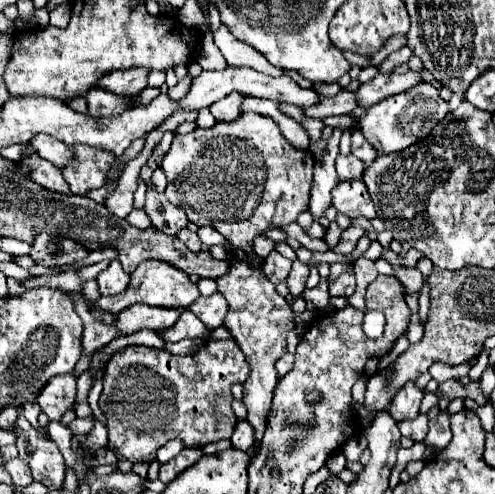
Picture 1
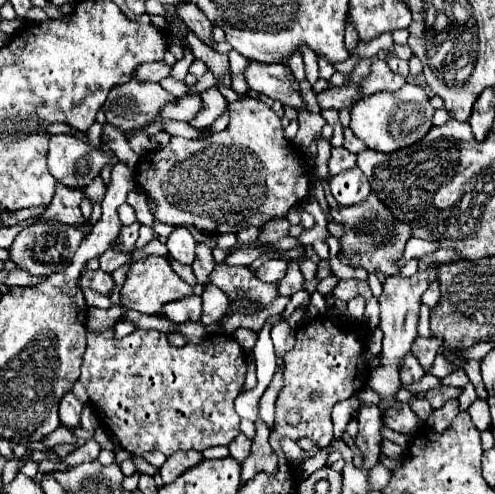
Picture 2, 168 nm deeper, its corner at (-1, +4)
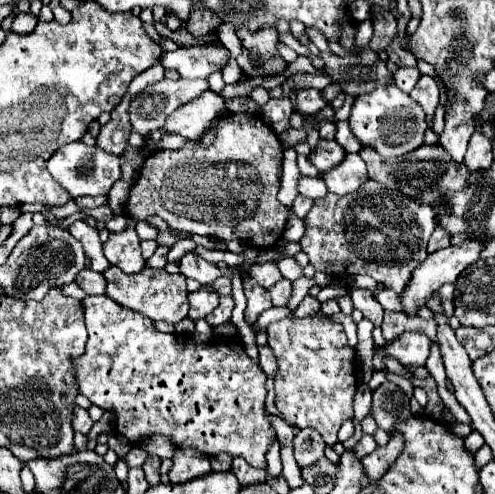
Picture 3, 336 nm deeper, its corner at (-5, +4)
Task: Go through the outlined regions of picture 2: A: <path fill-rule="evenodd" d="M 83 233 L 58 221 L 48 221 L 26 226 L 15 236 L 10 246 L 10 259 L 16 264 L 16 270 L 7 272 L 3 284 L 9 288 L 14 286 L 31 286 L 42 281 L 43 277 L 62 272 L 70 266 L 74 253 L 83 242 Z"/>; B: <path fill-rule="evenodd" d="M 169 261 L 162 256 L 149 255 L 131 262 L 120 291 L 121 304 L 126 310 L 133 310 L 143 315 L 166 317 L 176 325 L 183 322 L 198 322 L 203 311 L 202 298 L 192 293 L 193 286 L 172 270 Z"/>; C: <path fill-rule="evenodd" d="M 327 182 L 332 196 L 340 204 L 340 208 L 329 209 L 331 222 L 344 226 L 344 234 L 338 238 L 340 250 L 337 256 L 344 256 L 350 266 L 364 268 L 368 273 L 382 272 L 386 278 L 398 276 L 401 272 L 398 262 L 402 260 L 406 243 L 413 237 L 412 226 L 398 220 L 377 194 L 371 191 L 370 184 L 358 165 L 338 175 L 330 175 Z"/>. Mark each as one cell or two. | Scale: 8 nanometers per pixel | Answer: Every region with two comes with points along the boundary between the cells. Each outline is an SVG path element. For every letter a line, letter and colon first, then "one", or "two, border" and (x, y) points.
A: two, border (17, 269), (25, 269), (31, 275), (42, 277)
B: two, border (192, 294), (169, 301), (163, 307), (163, 315)
C: two, border (370, 190), (369, 194), (359, 203), (340, 206)

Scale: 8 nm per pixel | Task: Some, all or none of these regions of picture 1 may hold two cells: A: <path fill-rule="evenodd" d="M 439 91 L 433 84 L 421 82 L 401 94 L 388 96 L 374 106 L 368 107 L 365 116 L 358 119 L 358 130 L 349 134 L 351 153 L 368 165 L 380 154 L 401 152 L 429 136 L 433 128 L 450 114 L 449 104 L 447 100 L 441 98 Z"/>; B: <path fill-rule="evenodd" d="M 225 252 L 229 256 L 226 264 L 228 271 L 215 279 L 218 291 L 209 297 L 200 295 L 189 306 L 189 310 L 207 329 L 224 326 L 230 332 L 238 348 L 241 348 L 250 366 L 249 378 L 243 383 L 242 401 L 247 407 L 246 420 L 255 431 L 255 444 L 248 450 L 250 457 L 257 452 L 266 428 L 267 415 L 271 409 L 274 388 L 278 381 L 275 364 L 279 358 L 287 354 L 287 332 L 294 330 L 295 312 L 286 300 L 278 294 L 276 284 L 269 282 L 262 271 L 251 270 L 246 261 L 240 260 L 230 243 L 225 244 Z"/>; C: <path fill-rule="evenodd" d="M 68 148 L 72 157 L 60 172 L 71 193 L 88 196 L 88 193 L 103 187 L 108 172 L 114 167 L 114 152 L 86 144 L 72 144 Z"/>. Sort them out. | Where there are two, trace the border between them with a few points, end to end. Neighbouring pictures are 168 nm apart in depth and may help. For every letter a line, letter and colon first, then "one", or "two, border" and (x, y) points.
A: two, border (358, 128), (366, 141), (379, 154)
B: two, border (218, 290), (228, 305), (228, 311), (223, 321), (224, 325)
C: one

